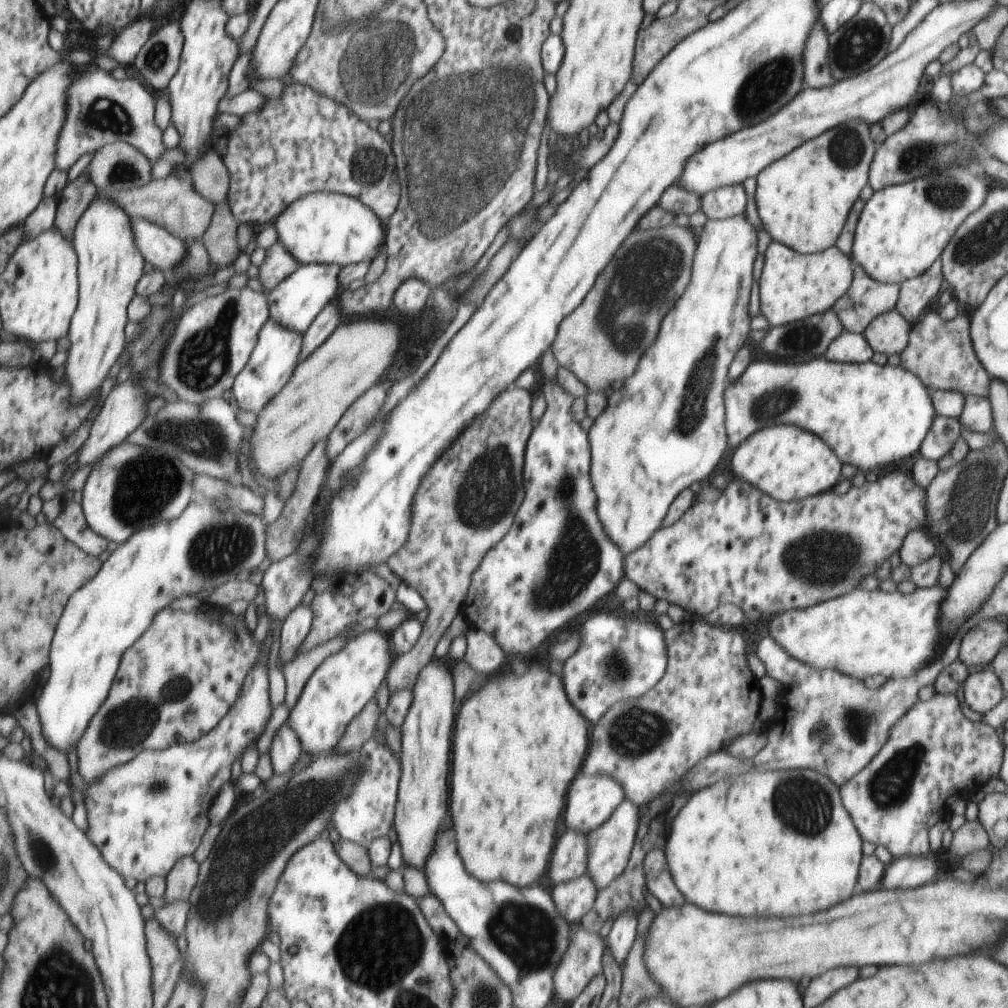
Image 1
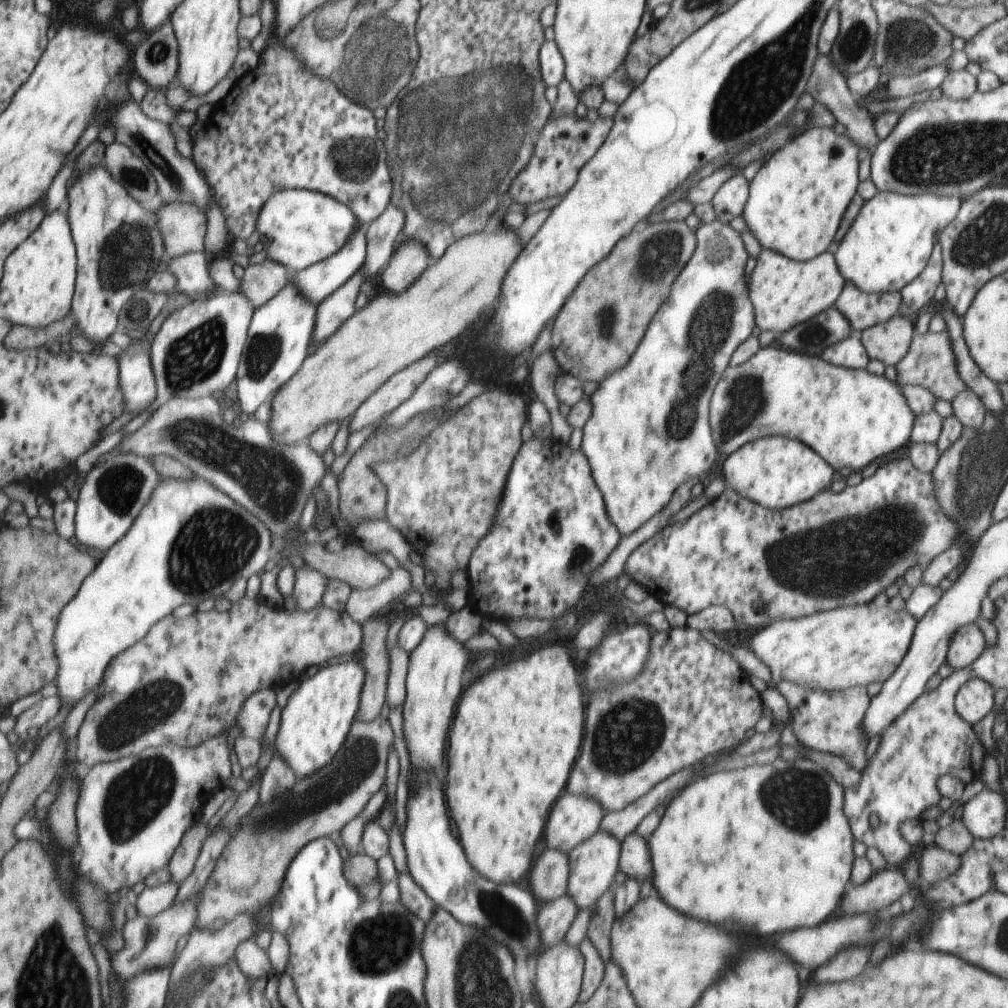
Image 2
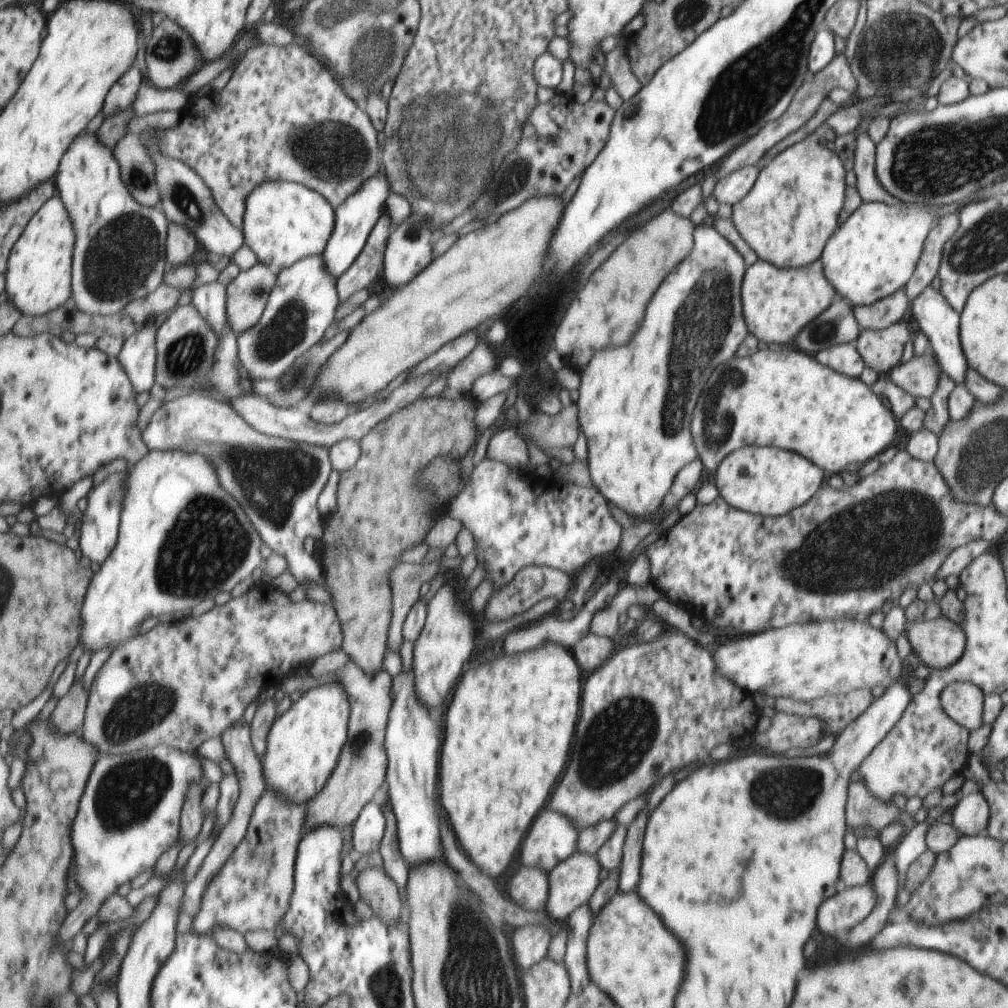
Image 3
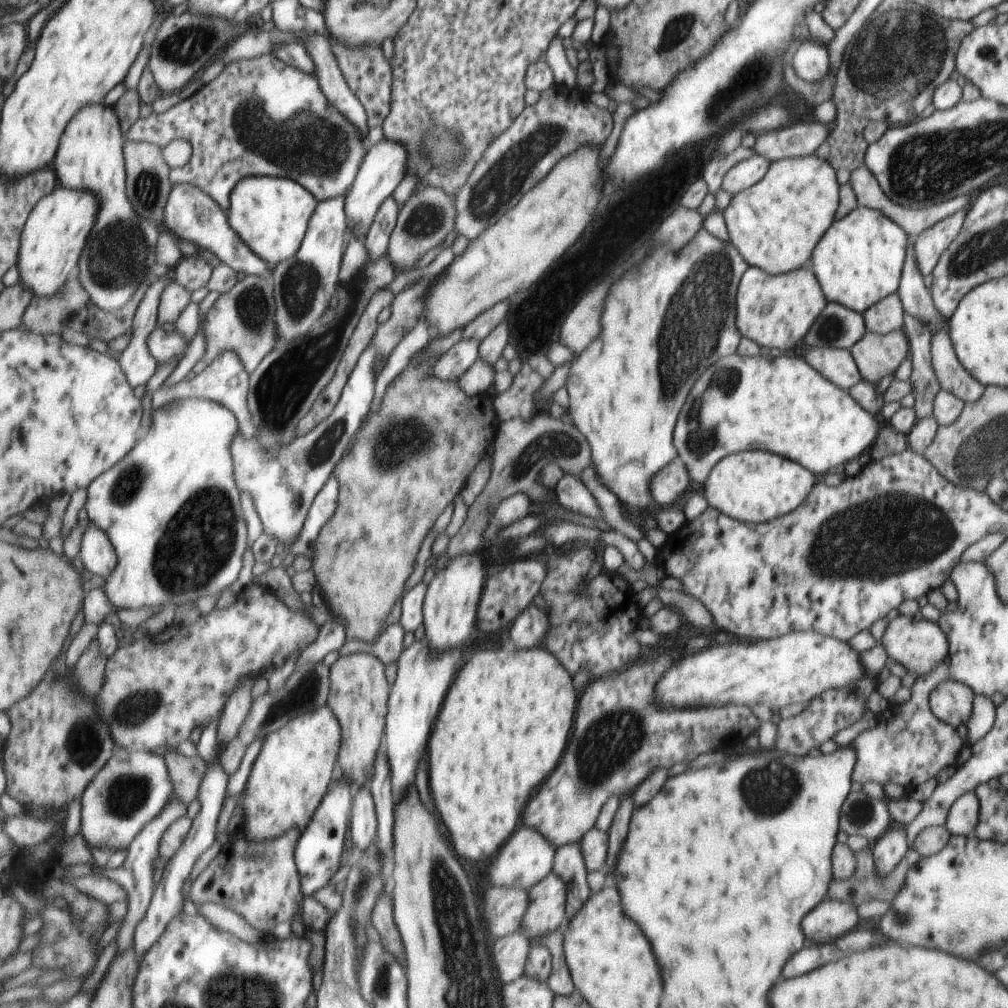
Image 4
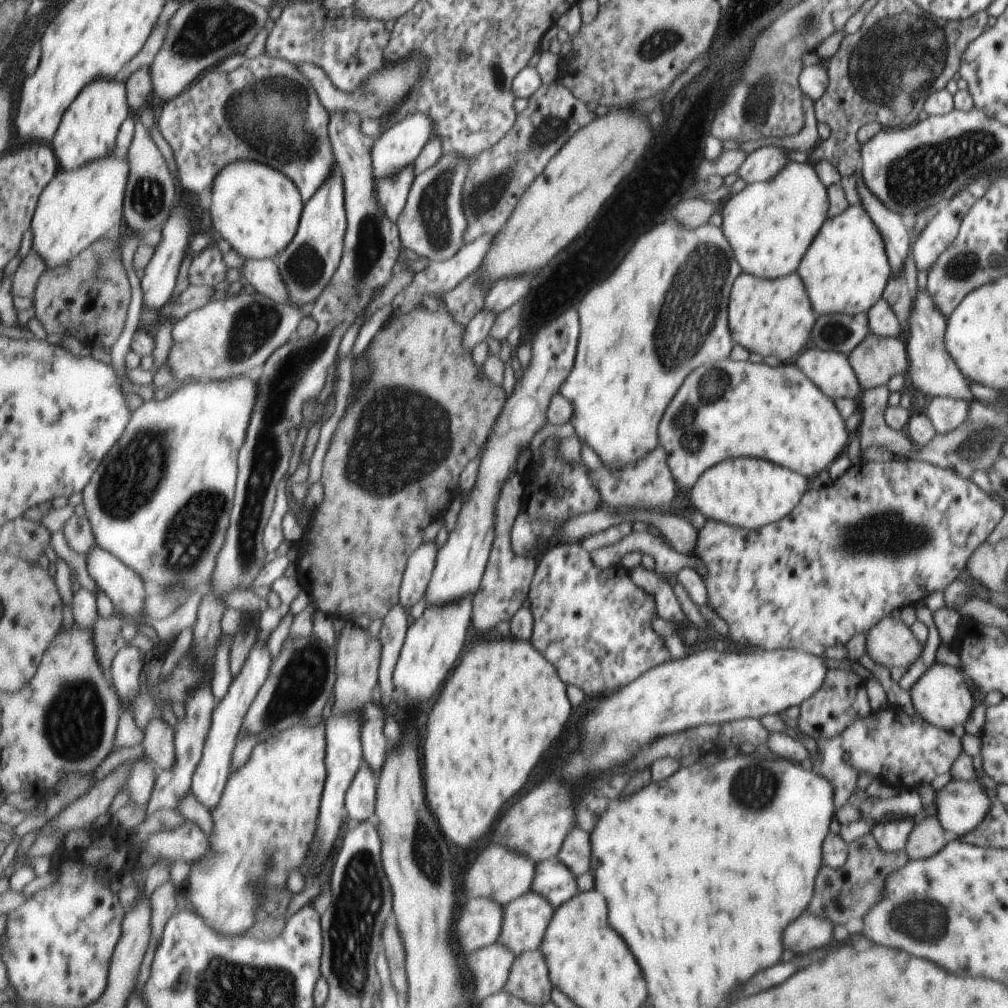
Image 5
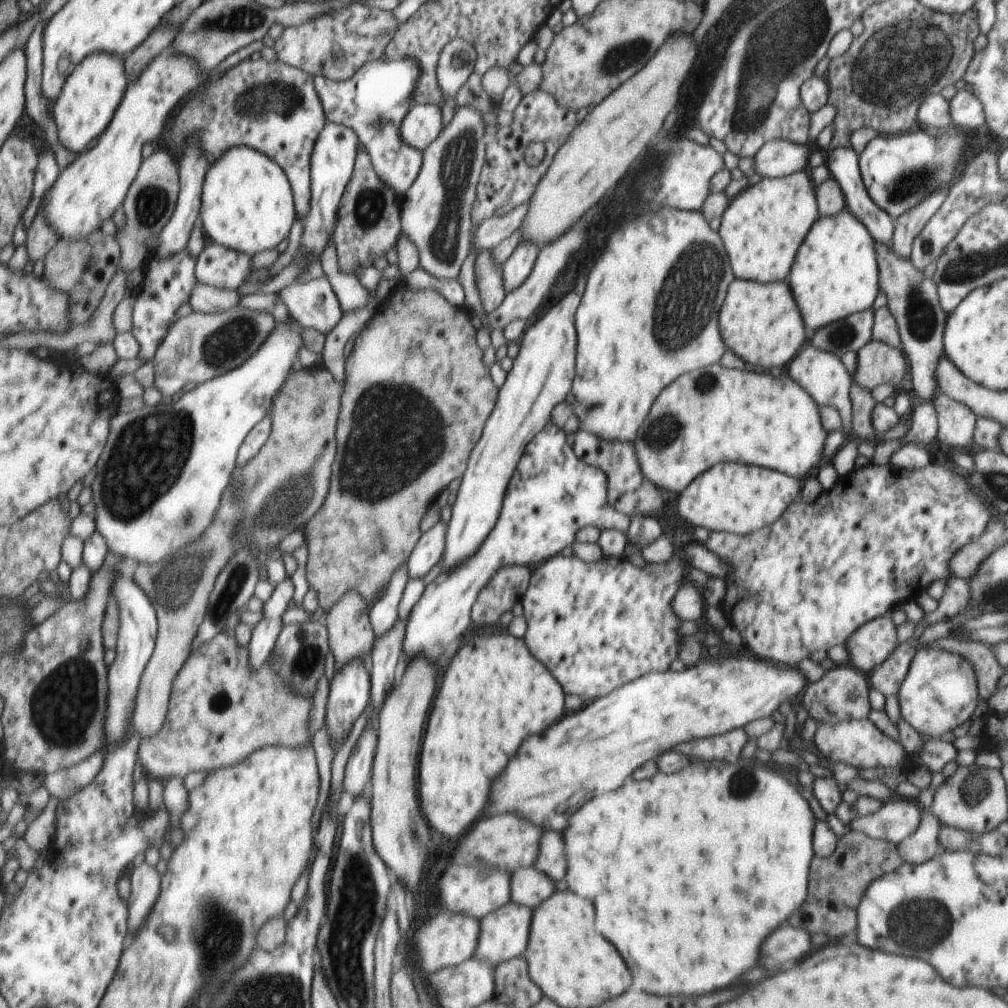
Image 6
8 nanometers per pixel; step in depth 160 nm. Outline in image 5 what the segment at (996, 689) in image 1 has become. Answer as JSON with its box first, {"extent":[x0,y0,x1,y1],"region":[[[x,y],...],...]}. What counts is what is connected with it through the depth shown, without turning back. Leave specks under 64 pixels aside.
{"extent":[908,661,974,731],"region":[[[934,661],[908,690],[914,712],[927,724],[934,724],[945,731],[963,724],[969,716],[969,710],[974,707],[974,699],[971,698],[965,679],[960,668]]]}

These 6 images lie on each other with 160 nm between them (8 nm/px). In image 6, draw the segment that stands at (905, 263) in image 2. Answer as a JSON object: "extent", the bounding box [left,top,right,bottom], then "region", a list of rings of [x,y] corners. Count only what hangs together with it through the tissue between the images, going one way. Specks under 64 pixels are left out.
{"extent":[785,210,879,335],"region":[[[843,210],[841,213],[833,216],[821,217],[821,220],[817,219],[817,224],[813,223],[812,225],[813,232],[809,232],[809,236],[804,236],[805,244],[800,244],[801,252],[796,252],[797,264],[793,264],[793,272],[788,272],[788,276],[785,279],[788,287],[793,288],[792,297],[794,300],[797,300],[796,307],[804,321],[804,327],[811,335],[813,332],[817,332],[818,329],[823,328],[826,324],[844,319],[850,314],[861,312],[861,310],[867,310],[871,306],[871,302],[875,300],[875,296],[877,296],[877,291],[879,290],[879,262],[876,260],[875,241],[872,239],[872,235],[868,232],[868,229],[863,228],[864,223],[859,218],[855,220],[853,216],[845,214],[845,210]]]}

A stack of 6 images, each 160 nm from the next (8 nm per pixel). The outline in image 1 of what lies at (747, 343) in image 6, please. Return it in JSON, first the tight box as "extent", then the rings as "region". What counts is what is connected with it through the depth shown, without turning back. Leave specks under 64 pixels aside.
{"extent":[757,241,854,327],"region":[[[771,241],[763,253],[763,266],[757,281],[758,312],[769,327],[795,323],[825,312],[848,291],[854,274],[851,257],[835,245],[818,253],[802,255],[784,244]]]}

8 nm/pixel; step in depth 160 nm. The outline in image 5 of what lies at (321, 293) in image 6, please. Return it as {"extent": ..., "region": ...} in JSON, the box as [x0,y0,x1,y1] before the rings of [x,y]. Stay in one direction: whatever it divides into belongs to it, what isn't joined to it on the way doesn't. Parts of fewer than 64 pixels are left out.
{"extent":[241,258,297,307],"region":[[[277,258],[245,259],[241,273],[243,280],[257,292],[268,296],[275,302],[297,307],[289,292],[288,284],[285,284],[280,276],[280,265]]]}

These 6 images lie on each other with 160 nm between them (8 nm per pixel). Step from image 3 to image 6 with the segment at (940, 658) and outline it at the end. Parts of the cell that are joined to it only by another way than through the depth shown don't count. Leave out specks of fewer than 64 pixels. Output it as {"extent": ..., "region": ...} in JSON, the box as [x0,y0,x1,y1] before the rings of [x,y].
{"extent":[843,613,897,674],"region":[[[890,613],[870,620],[861,627],[857,627],[843,644],[849,655],[849,664],[861,673],[869,674],[872,668],[881,664],[897,646],[895,645],[894,627]]]}

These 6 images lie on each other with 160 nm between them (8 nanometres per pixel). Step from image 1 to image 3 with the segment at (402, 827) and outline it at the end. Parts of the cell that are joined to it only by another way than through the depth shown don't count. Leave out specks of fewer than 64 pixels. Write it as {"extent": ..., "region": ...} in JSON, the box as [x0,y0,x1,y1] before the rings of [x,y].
{"extent":[412,585,475,707],"region":[[[441,585],[426,603],[426,617],[414,640],[412,668],[416,697],[426,707],[441,706],[445,694],[455,686],[461,674],[461,664],[467,660],[473,648],[475,624],[465,606],[457,602],[455,592],[449,586]]]}

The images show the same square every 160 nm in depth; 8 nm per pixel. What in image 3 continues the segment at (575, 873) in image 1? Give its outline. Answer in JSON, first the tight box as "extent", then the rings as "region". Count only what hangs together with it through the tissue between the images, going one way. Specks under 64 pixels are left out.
{"extent":[505,867,548,911],"region":[[[535,867],[519,868],[509,880],[505,896],[523,910],[543,911],[548,898],[548,876],[546,874]]]}

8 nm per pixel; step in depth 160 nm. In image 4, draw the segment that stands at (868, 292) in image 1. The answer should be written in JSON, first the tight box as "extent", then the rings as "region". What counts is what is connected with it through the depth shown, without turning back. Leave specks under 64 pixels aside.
{"extent":[864,293,902,335],"region":[[[893,293],[872,304],[872,307],[864,312],[864,319],[869,332],[884,335],[902,327],[902,314],[899,297]]]}

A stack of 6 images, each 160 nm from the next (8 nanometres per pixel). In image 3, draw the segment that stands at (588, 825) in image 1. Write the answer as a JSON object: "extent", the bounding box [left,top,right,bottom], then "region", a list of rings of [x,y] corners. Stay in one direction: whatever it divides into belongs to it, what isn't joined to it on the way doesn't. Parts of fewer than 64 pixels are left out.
{"extent":[519,812,578,873],"region":[[[541,812],[520,844],[519,864],[548,873],[573,854],[578,832],[561,813]]]}

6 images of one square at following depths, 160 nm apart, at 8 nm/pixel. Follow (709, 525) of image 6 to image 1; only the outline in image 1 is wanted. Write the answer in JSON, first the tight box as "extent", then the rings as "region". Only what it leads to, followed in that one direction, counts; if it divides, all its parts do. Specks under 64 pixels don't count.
{"extent":[729,425,841,503],"region":[[[773,425],[749,435],[735,448],[729,464],[735,479],[753,485],[773,500],[788,503],[833,490],[841,472],[839,461],[836,453],[813,433],[793,425]]]}

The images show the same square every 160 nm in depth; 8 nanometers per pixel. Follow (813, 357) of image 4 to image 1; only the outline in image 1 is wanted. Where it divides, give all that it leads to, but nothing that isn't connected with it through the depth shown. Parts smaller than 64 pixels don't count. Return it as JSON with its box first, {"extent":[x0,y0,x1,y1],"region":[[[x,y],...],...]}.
{"extent":[824,330,872,363],"region":[[[842,330],[825,351],[824,359],[838,363],[864,363],[871,360],[872,347],[862,333]]]}

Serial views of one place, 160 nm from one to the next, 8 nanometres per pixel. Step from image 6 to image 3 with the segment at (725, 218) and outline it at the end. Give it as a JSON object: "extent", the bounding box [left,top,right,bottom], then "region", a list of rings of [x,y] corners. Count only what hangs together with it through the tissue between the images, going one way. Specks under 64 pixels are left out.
{"extent":[730,133,845,269],"region":[[[811,133],[800,142],[777,153],[760,168],[747,194],[732,204],[730,221],[759,260],[780,269],[807,266],[819,258],[825,241],[837,226],[837,217],[845,194],[843,178],[845,170],[836,153],[829,144],[815,138]]]}

